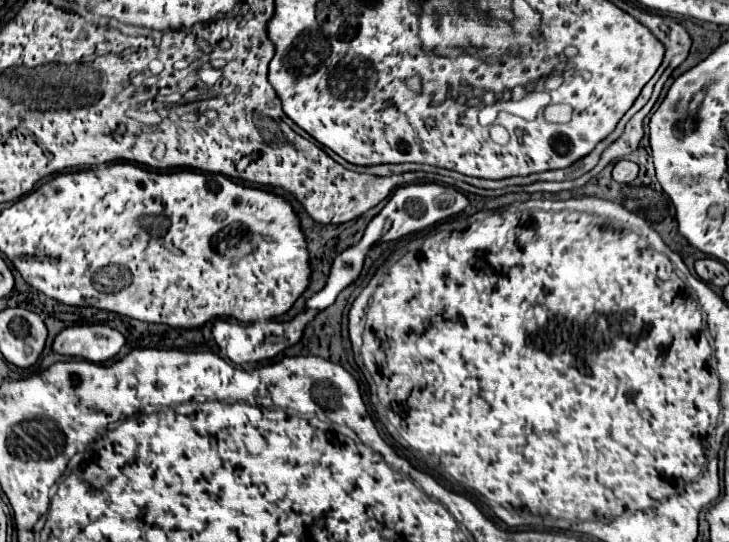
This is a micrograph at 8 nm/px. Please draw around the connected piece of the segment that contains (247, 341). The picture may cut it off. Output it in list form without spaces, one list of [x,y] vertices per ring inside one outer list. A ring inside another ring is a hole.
[[[298,314],[290,322],[254,322],[248,326],[244,326],[242,322],[234,322],[234,320],[216,320],[214,328],[212,328],[212,336],[218,342],[222,354],[226,358],[230,358],[234,364],[258,364],[264,360],[272,360],[274,356],[278,356],[286,348],[300,342],[306,324],[312,318],[316,318],[316,316]]]

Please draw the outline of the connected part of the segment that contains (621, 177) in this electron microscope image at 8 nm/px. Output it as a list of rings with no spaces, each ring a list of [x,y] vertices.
[[[618,160],[616,162],[616,166],[614,166],[614,170],[612,170],[612,178],[616,180],[616,182],[632,182],[636,176],[638,176],[638,164],[634,164],[634,162],[630,162],[630,160]]]

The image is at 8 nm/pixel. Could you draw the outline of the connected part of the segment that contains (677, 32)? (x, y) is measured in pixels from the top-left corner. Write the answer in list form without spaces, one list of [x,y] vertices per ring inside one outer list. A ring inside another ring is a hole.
[[[672,22],[670,34],[668,34],[668,52],[672,54],[670,66],[680,66],[686,60],[690,46],[692,46],[692,40],[690,40],[688,32],[678,22]]]

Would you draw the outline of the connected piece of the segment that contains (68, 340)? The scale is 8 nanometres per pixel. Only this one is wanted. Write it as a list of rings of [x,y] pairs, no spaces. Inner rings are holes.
[[[104,324],[72,326],[62,330],[52,344],[52,350],[64,356],[74,356],[90,362],[106,362],[114,358],[126,344],[118,330]]]

